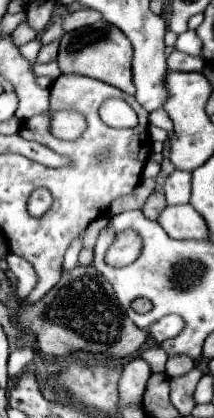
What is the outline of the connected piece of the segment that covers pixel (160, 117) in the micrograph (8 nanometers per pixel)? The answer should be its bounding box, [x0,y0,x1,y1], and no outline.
[148,109,172,133]

